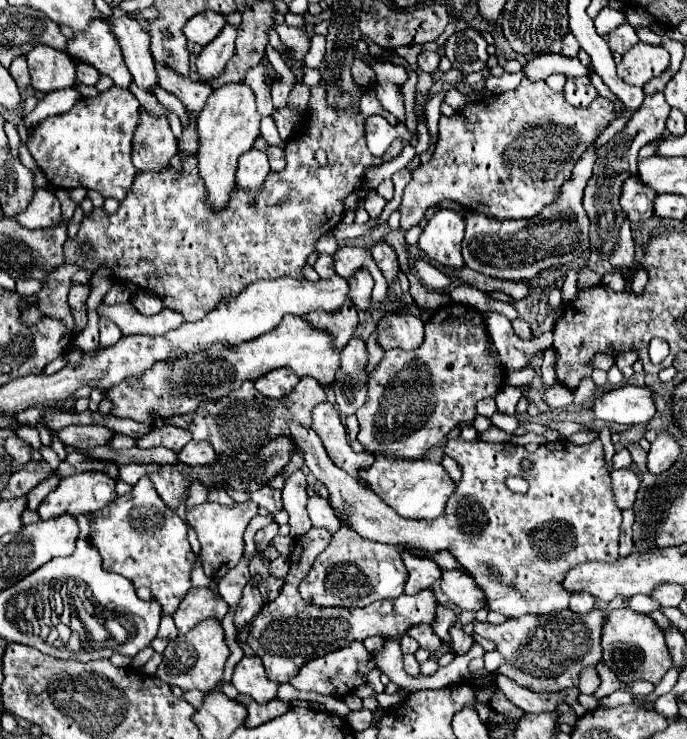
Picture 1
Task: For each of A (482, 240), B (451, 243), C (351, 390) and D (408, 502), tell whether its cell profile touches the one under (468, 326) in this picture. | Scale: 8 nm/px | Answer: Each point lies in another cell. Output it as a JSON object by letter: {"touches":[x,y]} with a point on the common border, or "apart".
{"A":"apart","B":"apart","C":{"touches":[366,395]},"D":{"touches":[397,457]}}

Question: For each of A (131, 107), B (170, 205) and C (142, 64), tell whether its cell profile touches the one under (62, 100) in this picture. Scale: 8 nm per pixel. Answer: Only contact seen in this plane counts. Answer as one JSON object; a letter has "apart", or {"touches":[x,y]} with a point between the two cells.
{"A":{"touches":[56,115]},"B":"apart","C":"apart"}

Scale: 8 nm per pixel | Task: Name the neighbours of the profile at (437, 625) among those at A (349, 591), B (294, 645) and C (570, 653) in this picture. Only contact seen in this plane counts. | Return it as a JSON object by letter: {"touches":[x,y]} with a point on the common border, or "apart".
{"A":"apart","B":{"touches":[435,613]},"C":"apart"}

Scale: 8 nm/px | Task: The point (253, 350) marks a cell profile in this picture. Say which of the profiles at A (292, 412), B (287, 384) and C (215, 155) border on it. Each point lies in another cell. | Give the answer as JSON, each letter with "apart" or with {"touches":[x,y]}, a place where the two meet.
{"A":{"touches":[209,399]},"B":{"touches":[275,370]},"C":"apart"}

